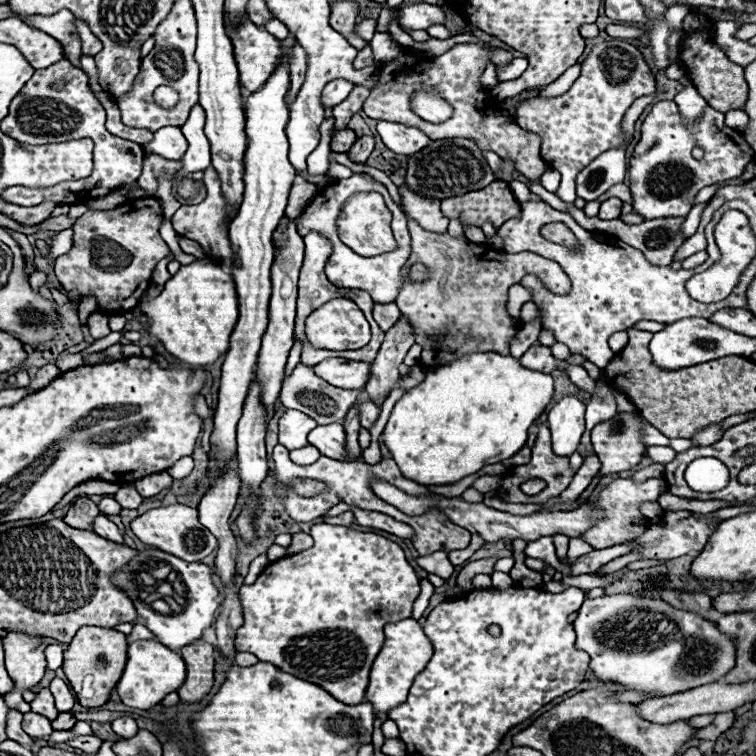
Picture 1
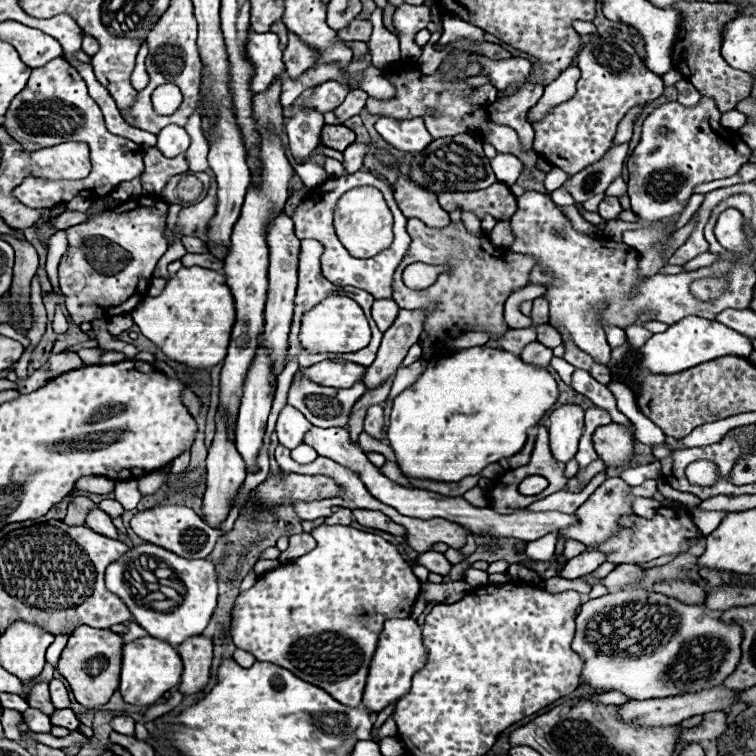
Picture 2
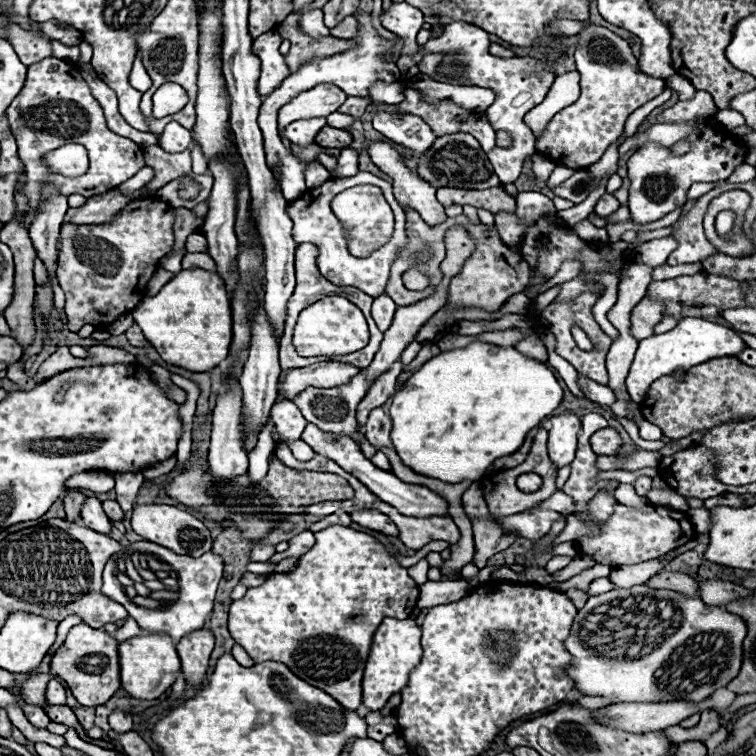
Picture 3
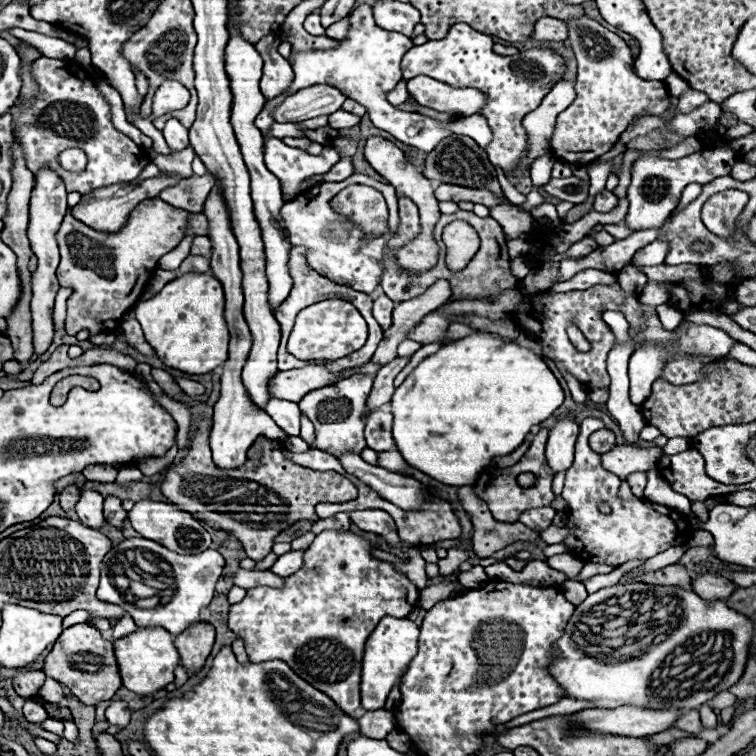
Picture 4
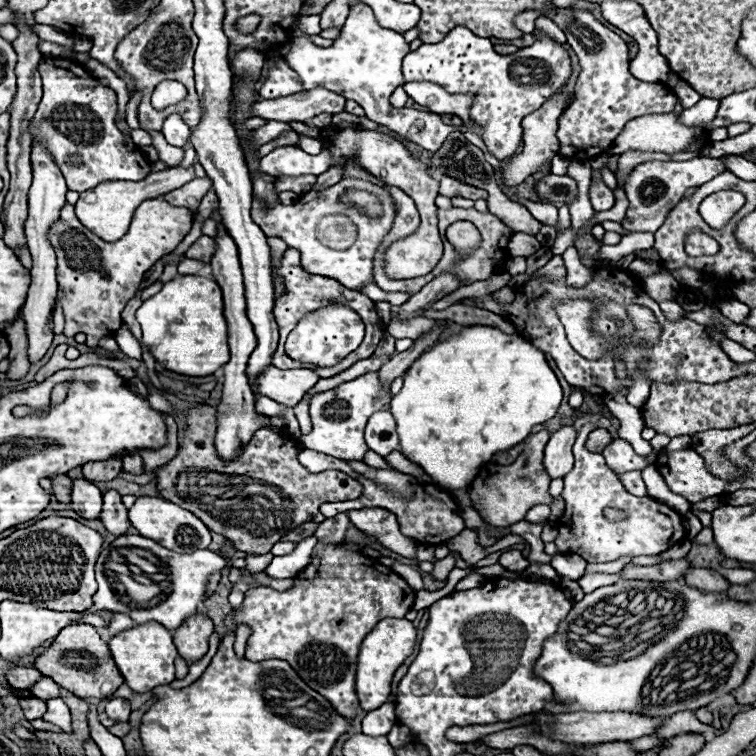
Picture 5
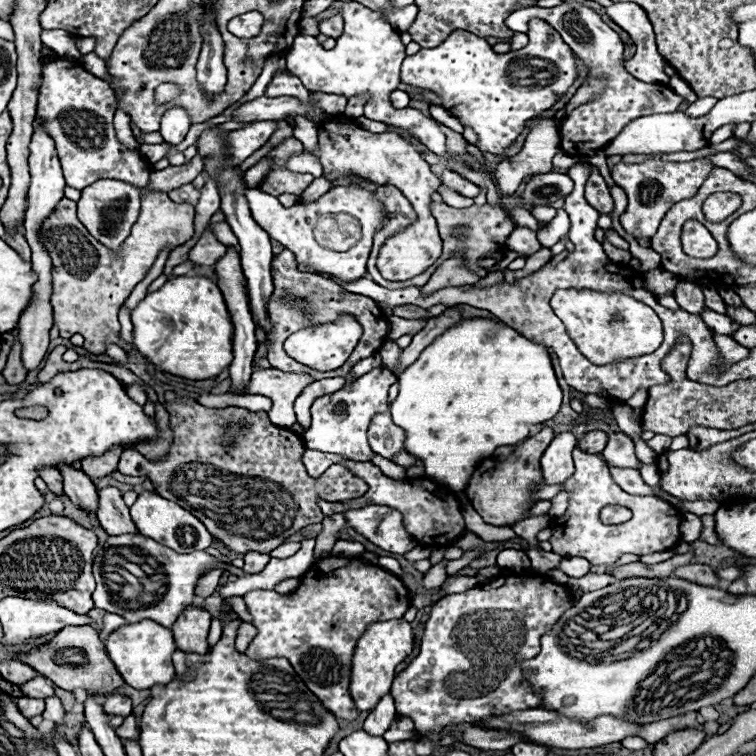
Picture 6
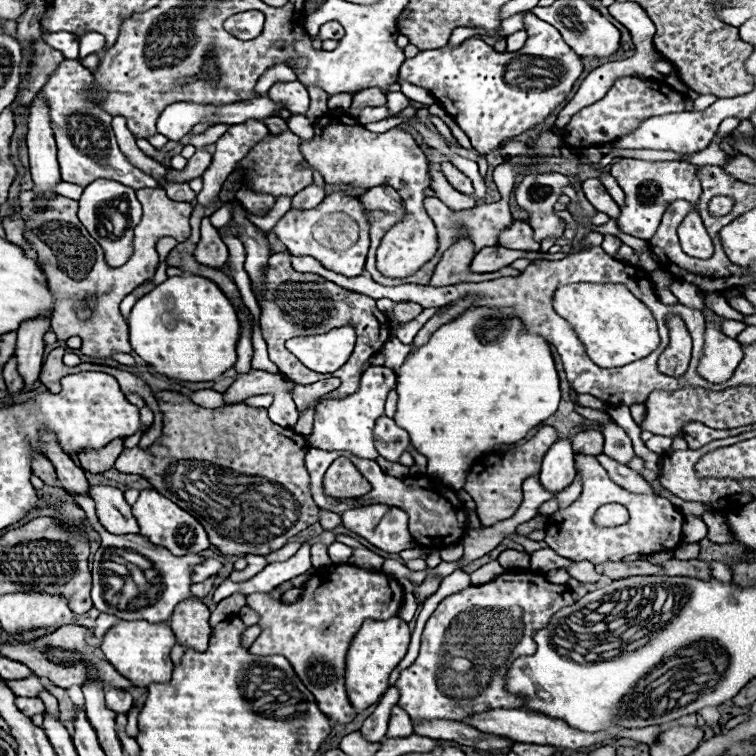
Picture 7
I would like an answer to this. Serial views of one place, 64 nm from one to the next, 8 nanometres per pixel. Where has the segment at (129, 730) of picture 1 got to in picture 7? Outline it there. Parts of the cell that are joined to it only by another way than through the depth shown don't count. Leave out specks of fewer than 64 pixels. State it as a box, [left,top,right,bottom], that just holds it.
[104,686,134,714]

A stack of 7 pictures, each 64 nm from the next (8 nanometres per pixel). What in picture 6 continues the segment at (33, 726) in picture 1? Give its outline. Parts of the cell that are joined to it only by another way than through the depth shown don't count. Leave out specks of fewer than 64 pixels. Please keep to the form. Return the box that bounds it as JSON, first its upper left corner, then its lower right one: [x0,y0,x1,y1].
[16,696,44,718]

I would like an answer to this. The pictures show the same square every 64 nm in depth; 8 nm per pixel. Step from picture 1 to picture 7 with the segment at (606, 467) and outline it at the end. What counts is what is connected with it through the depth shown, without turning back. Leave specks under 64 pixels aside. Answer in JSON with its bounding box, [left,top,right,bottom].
[570,430,604,456]

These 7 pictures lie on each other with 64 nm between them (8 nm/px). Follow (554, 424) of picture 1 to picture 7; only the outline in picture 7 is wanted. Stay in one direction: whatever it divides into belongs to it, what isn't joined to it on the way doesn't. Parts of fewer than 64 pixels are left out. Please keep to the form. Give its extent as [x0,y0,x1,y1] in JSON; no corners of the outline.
[540,438,576,496]

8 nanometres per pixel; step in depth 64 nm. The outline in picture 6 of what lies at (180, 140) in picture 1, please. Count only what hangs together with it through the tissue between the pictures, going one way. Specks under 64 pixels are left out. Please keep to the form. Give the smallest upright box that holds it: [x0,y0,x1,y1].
[160,108,192,144]

